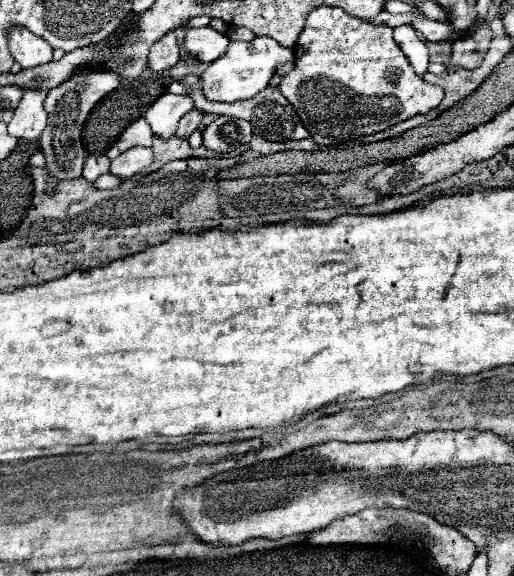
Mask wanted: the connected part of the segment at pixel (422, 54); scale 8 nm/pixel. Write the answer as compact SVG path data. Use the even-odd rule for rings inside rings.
M401 25L401 27L393 29L393 35L395 35L395 43L407 55L407 59L413 65L415 73L423 75L427 71L429 51L427 51L427 45L419 39L417 31L411 25Z

